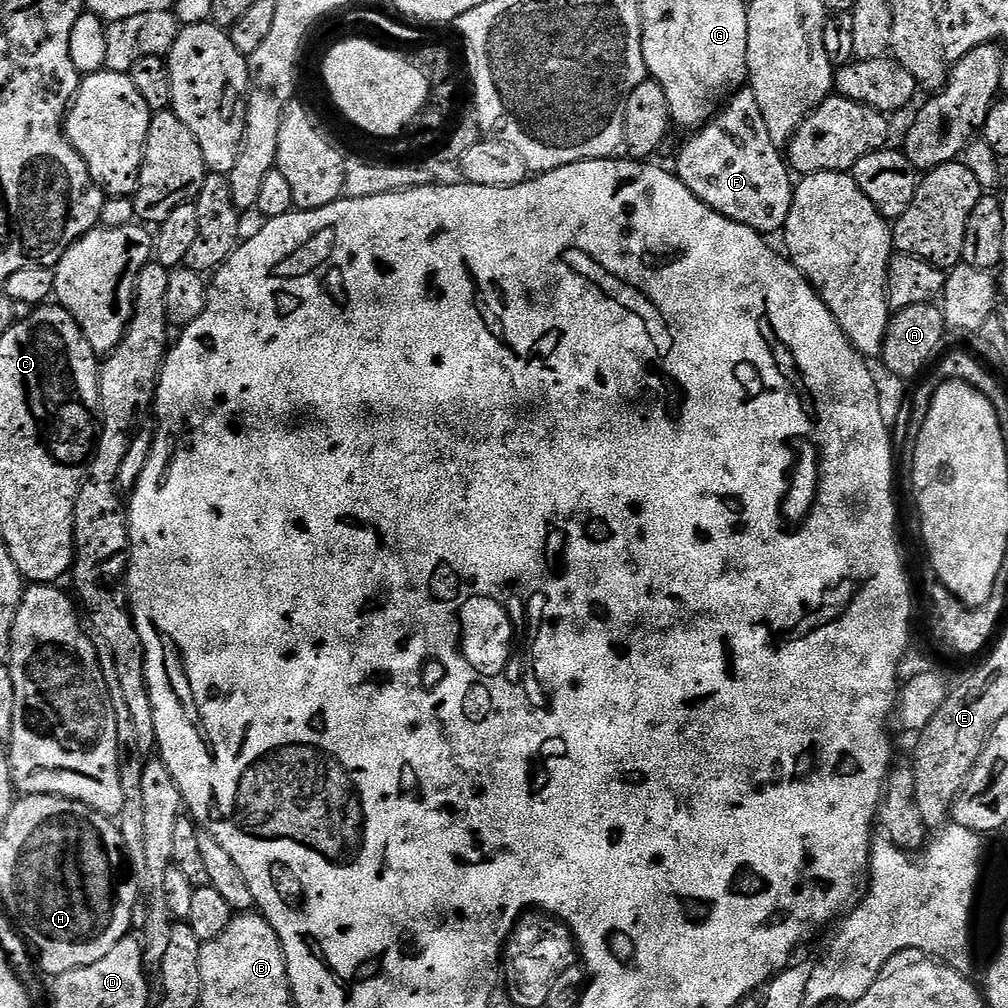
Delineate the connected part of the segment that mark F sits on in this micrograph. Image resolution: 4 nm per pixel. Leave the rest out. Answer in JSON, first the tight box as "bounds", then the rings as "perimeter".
{"bounds":[674,86,794,234],"perimeter":[[[751,86],[741,88],[703,128],[693,131],[689,136],[692,137],[681,146],[680,153],[676,156],[674,171],[677,178],[718,214],[734,222],[742,222],[742,226],[750,226],[761,234],[779,233],[790,214],[794,176],[781,149],[770,142],[770,130],[766,130],[762,106],[758,106],[758,98],[754,98]]]}

